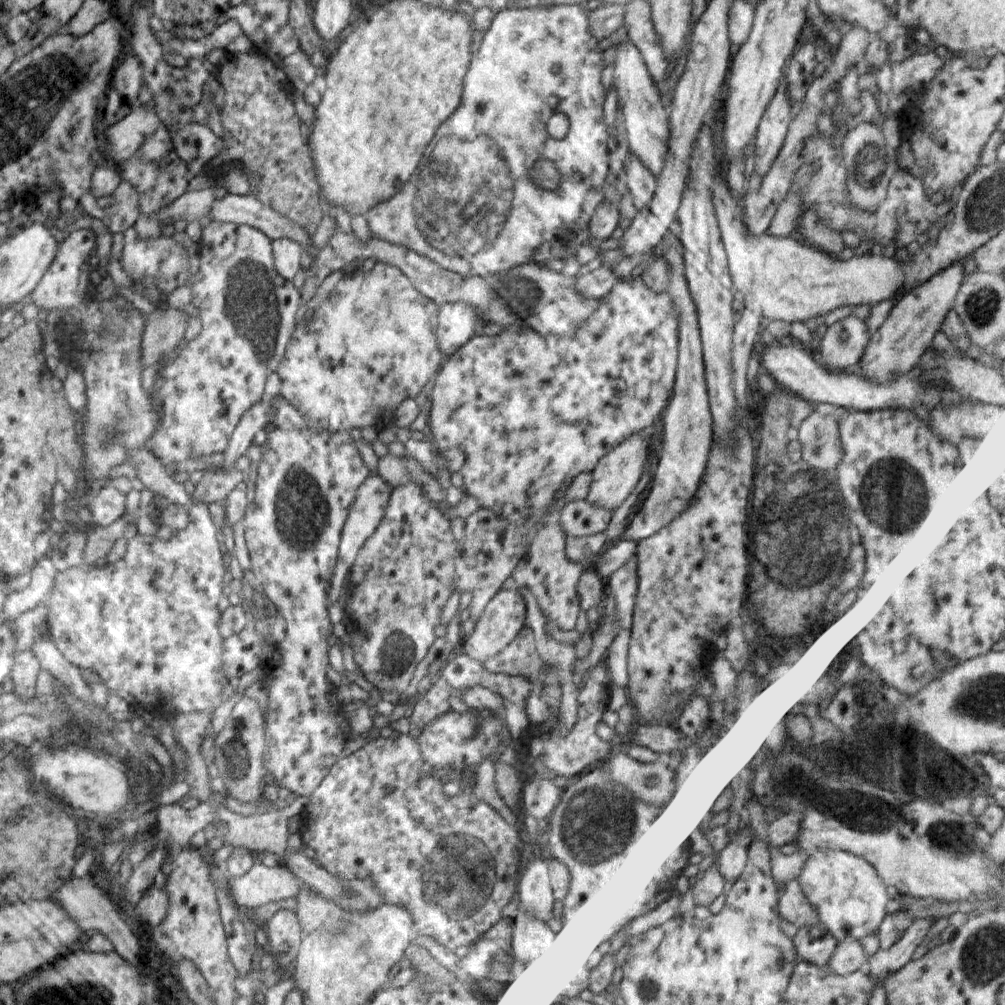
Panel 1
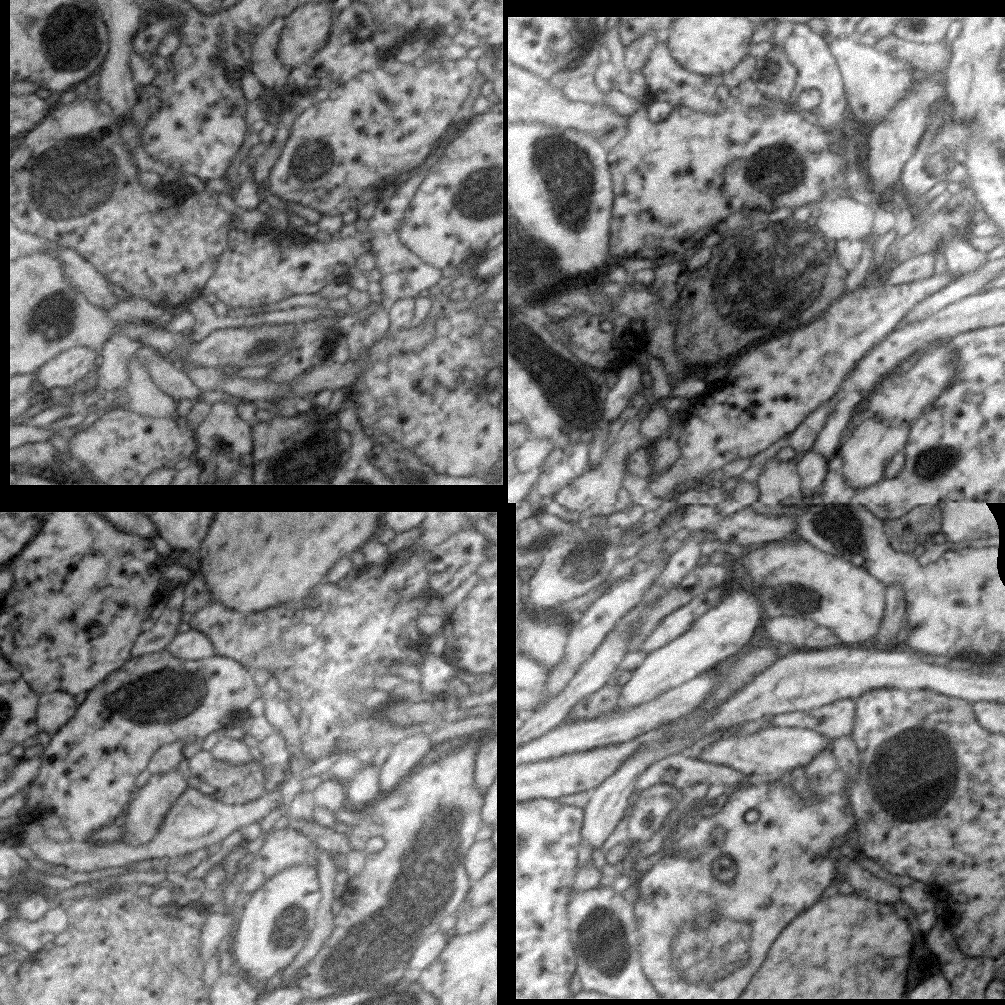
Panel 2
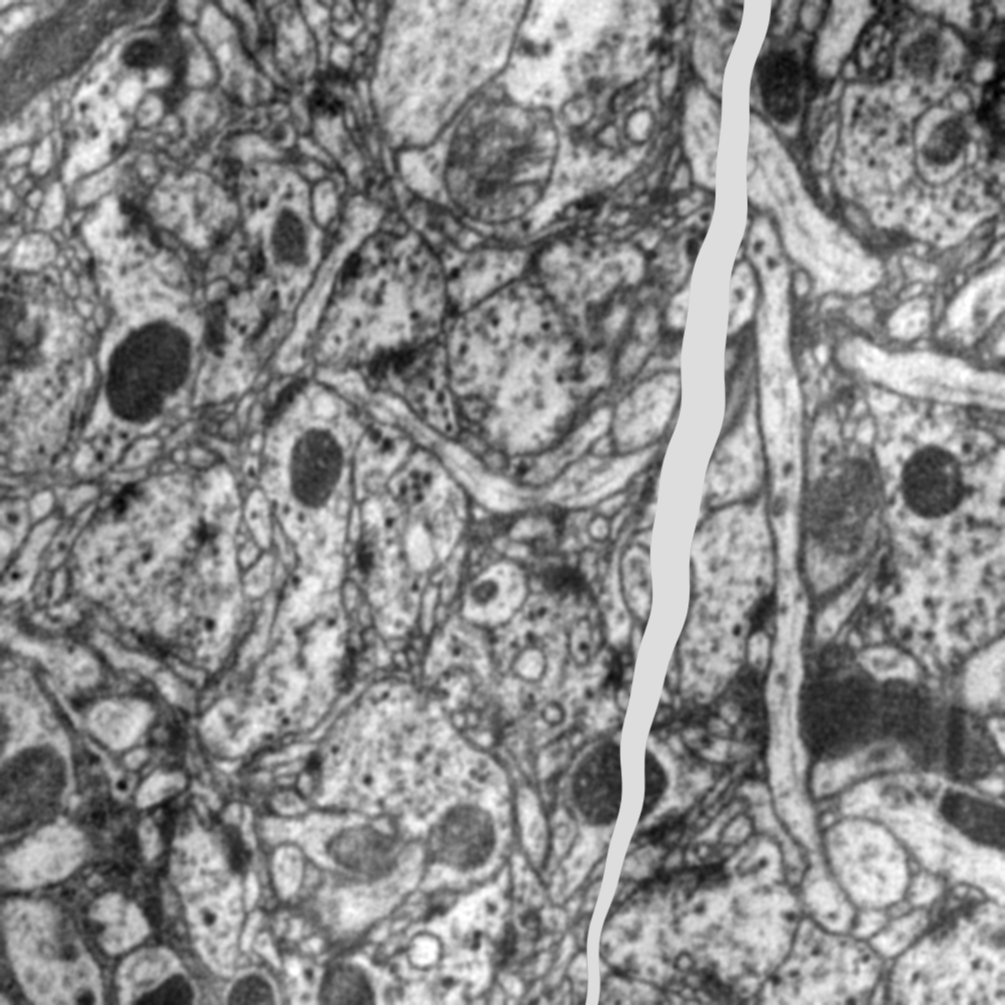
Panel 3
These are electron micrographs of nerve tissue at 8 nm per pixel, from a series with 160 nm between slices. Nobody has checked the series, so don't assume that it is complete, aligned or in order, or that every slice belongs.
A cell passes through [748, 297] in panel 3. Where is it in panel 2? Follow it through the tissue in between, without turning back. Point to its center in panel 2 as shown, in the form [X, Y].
[984, 486]

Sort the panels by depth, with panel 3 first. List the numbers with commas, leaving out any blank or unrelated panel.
3, 1, 2

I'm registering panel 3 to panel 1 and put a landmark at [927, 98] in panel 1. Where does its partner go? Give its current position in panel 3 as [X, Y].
[985, 86]

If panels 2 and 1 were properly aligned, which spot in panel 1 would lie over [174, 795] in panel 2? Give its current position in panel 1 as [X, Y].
[140, 328]

